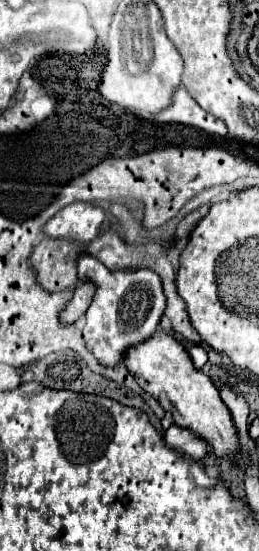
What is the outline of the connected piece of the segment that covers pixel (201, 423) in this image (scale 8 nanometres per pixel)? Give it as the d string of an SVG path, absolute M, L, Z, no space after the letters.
M155 333L153 339L147 339L145 343L141 343L141 347L131 347L131 351L125 355L125 367L143 387L143 391L153 395L163 409L169 409L173 413L175 425L185 427L207 441L217 459L243 459L237 427L229 415L229 409L225 407L225 403L221 403L219 391L205 373L193 367L191 357L175 337L167 333Z

